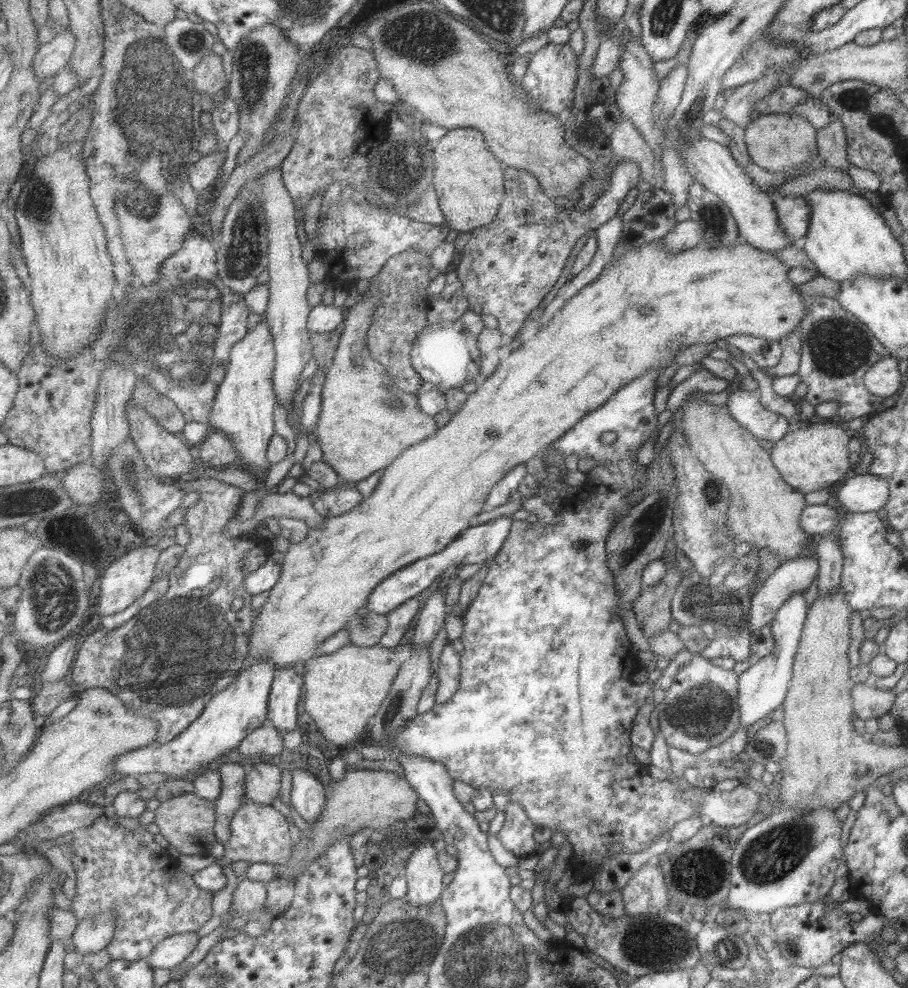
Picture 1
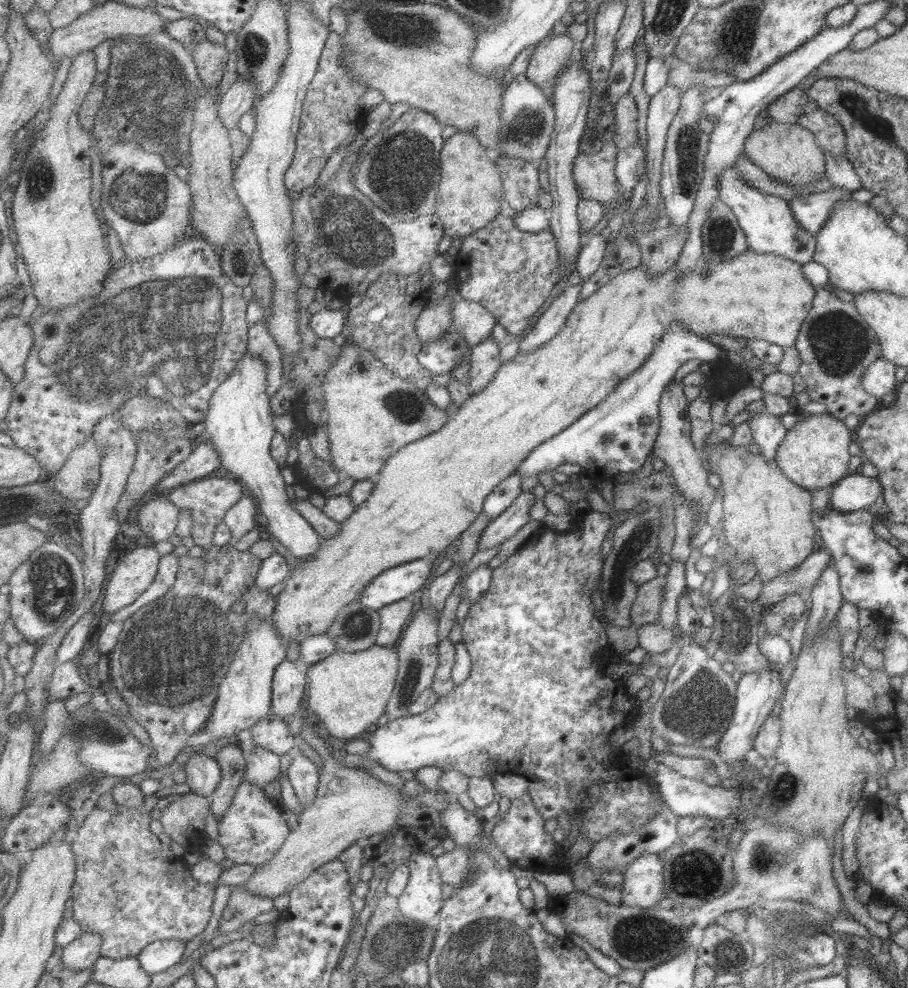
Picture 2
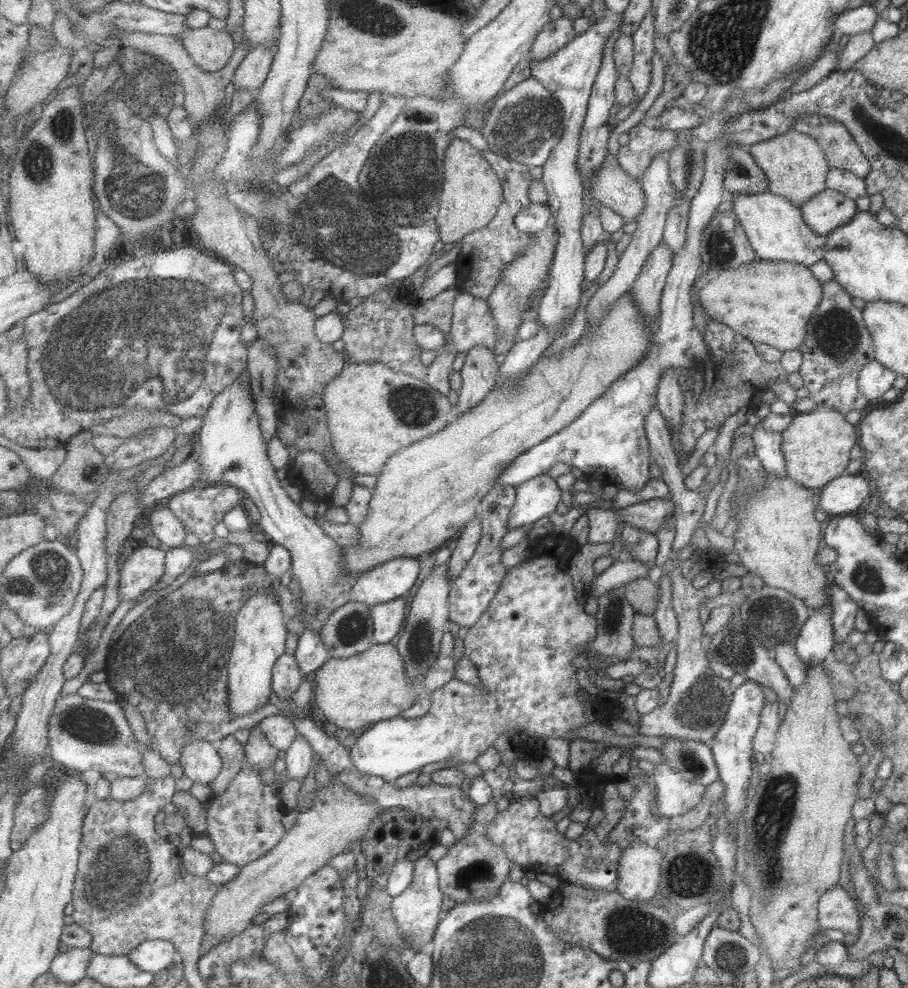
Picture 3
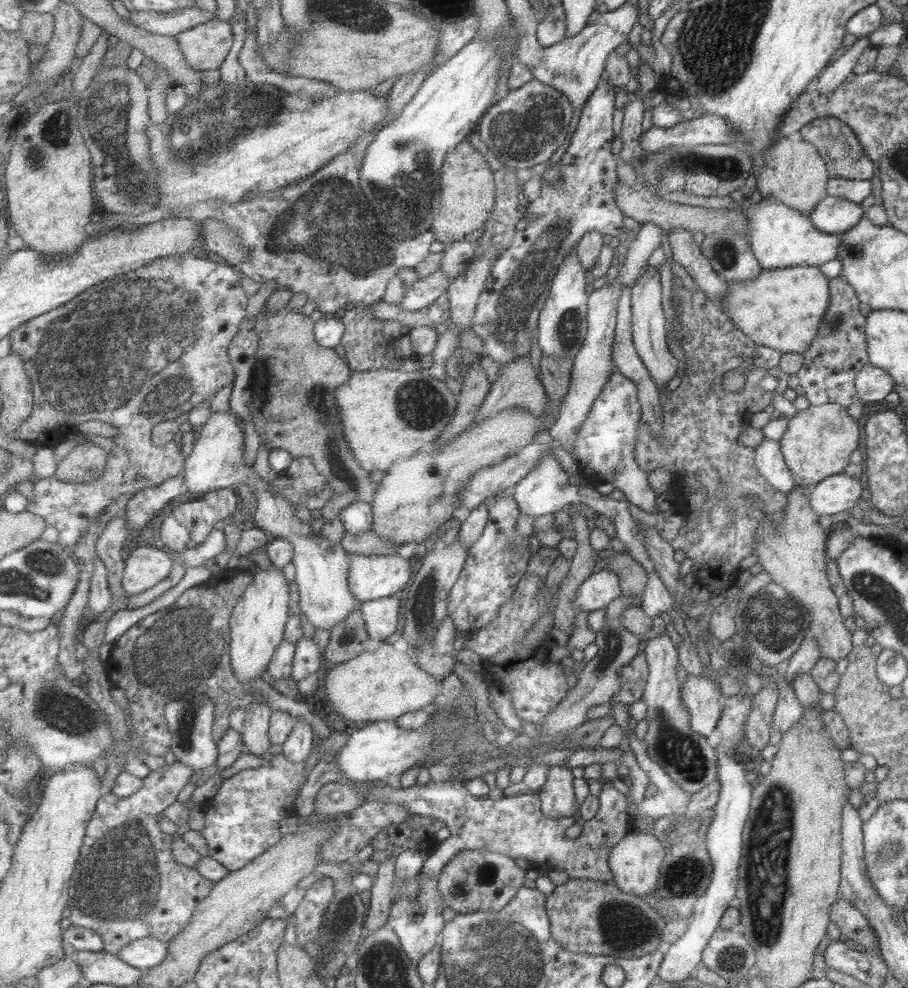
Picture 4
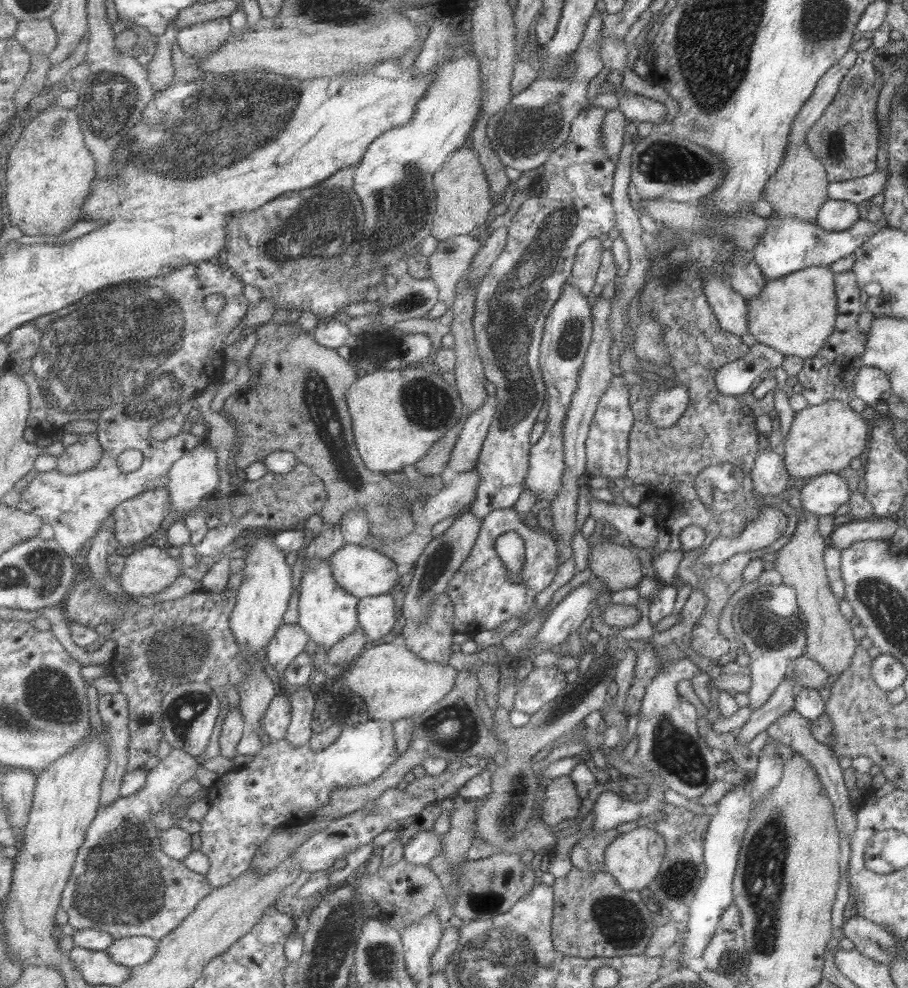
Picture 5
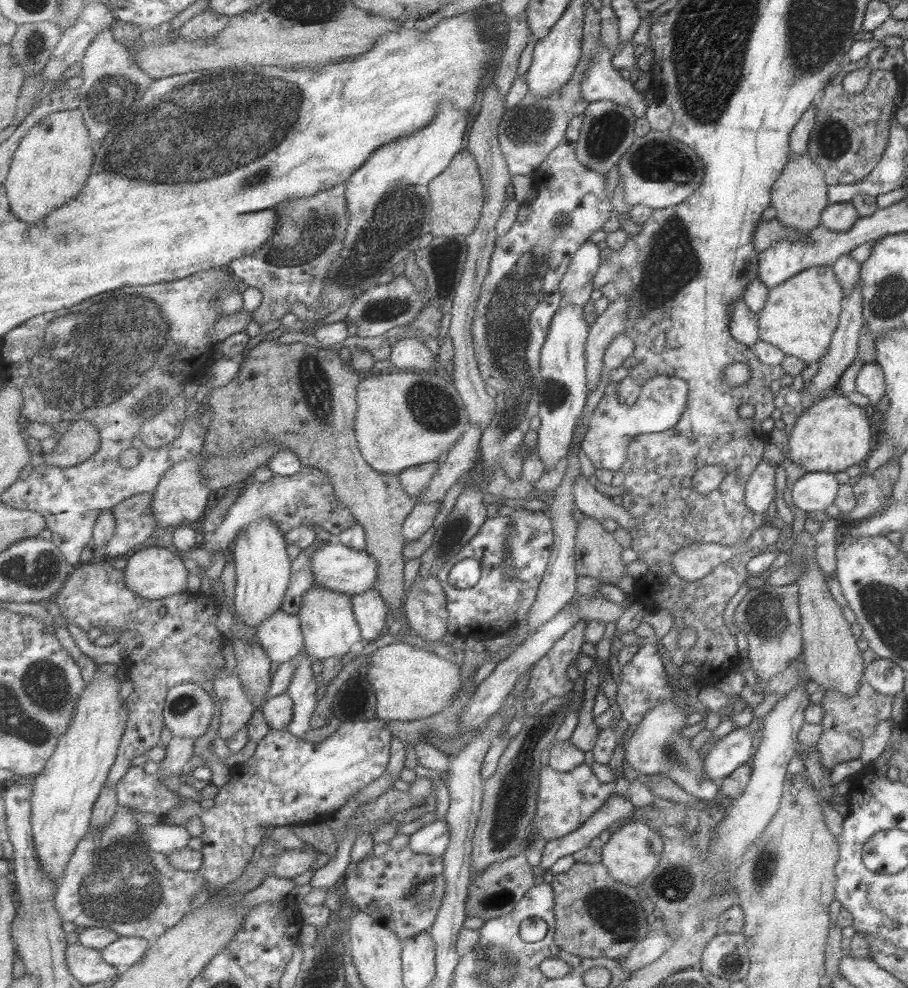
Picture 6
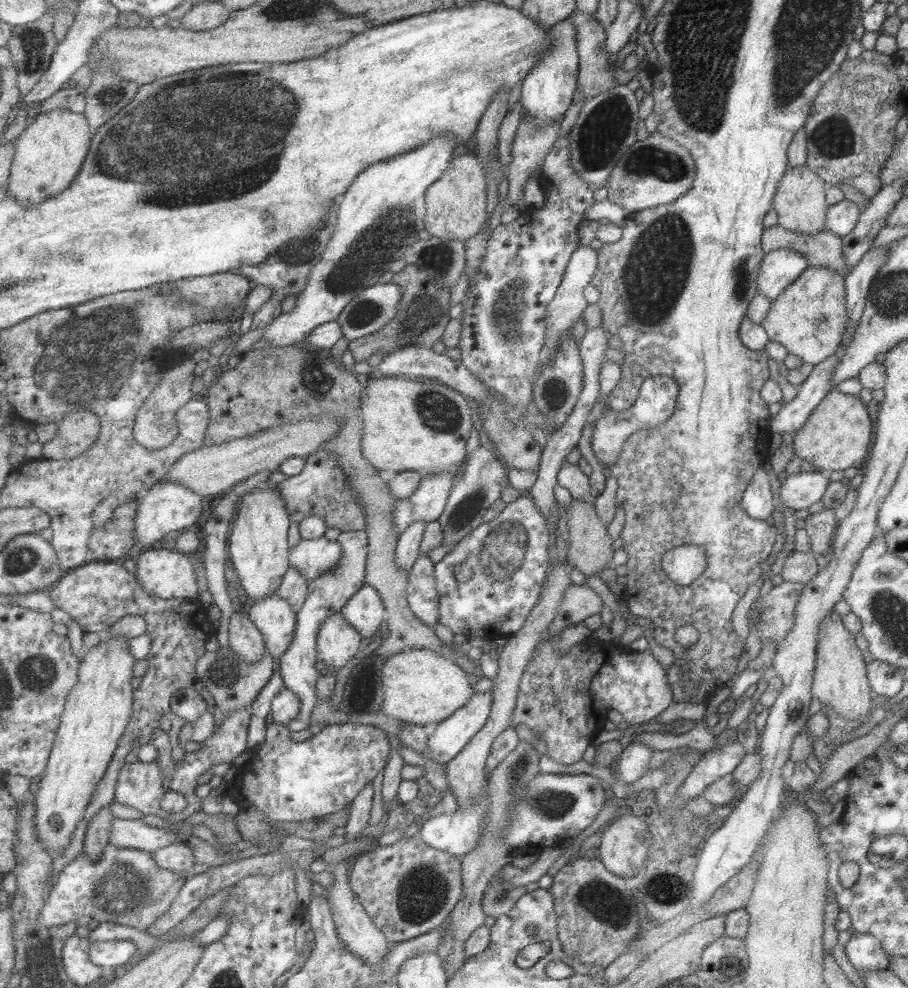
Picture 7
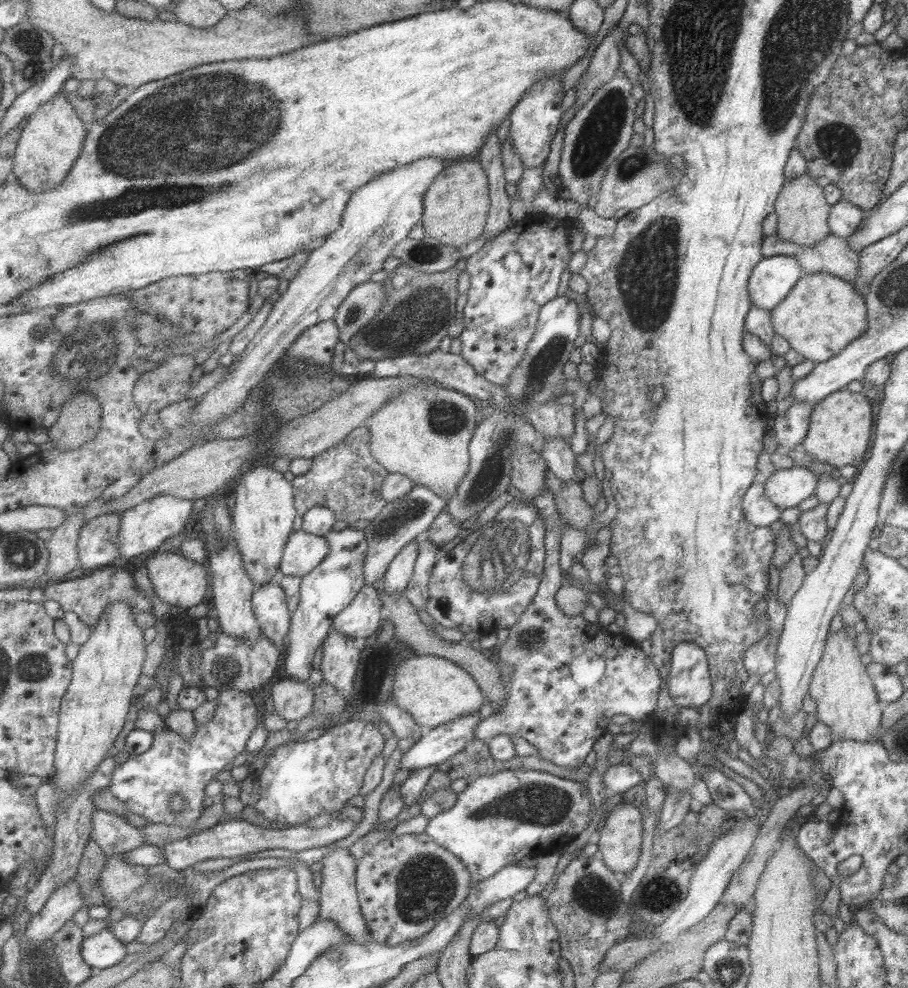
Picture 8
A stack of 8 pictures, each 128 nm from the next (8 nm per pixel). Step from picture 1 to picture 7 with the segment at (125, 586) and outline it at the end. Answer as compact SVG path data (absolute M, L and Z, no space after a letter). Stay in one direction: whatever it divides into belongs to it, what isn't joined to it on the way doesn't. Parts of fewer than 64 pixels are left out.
M172 545L159 550L147 550L143 556L139 556L137 562L136 578L143 585L143 589L151 595L157 595L164 600L191 599L191 602L199 601L199 586L197 586L197 574L195 574L195 559L174 549Z

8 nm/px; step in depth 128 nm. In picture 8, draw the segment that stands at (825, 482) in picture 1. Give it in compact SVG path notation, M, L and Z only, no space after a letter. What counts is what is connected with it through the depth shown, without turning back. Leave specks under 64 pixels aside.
M843 388L814 404L807 432L800 444L803 452L816 460L816 468L820 464L830 464L836 469L841 466L858 467L869 448L873 426L870 403L871 399L863 391L853 393Z

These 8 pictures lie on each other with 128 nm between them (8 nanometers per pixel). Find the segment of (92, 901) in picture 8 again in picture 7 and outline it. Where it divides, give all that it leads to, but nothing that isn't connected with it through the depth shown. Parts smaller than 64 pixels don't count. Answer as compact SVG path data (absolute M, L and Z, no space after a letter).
M107 805L96 814L96 817L90 820L84 850L91 860L98 861L109 846L111 829L113 829L115 819L111 806Z

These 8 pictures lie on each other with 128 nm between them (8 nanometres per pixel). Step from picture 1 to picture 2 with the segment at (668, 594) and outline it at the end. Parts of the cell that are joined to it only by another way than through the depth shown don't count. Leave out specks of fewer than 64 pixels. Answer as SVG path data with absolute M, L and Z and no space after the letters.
M655 576L655 579L638 586L637 597L630 608L631 624L641 627L645 624L657 623L663 587L665 587L664 576Z

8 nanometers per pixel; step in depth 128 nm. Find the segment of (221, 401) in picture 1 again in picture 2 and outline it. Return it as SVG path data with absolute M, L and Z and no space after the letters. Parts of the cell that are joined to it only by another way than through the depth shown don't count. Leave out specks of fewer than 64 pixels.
M247 352L247 356L211 399L204 422L206 430L201 439L209 440L219 449L222 458L220 474L233 476L246 486L247 493L256 498L261 514L267 517L273 536L297 558L298 564L301 564L309 562L321 550L324 540L289 500L287 484L281 476L283 466L272 457L272 441L277 428L273 422L268 376L269 367L266 360Z

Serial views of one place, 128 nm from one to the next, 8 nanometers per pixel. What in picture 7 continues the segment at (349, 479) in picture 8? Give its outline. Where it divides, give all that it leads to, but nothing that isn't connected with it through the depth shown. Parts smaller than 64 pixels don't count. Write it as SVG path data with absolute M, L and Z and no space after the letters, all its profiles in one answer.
M320 448L306 459L307 464L301 474L287 477L278 484L278 491L286 502L291 520L300 523L308 516L320 516L325 519L328 528L338 528L345 532L366 530L366 512L358 498L360 494L348 482L348 476L340 467L338 458L330 450Z

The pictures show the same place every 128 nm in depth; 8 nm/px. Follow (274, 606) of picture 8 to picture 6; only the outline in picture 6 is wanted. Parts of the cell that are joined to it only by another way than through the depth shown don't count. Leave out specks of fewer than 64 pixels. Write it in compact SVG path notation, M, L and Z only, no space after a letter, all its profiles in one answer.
M279 609L273 617L257 627L257 637L275 666L293 660L306 650L302 620L298 615Z

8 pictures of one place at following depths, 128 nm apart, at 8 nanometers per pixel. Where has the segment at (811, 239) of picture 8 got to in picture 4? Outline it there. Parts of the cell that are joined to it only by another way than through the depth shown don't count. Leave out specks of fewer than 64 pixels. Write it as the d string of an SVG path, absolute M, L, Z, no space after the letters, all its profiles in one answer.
M780 138L771 148L762 154L762 165L758 168L756 188L762 199L771 198L781 202L791 210L797 210L805 216L827 196L826 186L830 176L826 169L826 162L817 150L805 140L787 140Z

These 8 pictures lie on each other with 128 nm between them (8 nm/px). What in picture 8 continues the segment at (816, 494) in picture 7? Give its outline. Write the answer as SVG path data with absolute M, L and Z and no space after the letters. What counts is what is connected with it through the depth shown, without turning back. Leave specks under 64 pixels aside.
M794 464L787 469L778 469L762 484L765 496L777 508L793 508L805 498L813 496L818 481L816 468L805 469Z

